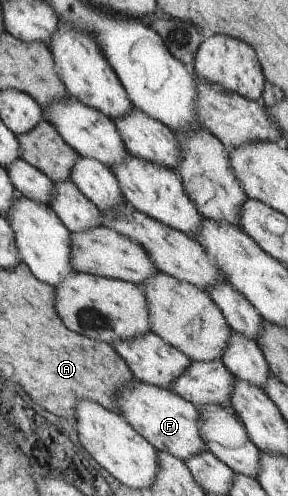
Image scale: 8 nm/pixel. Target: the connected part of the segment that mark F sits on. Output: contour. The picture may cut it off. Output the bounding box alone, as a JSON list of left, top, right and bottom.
[117,378,208,461]

